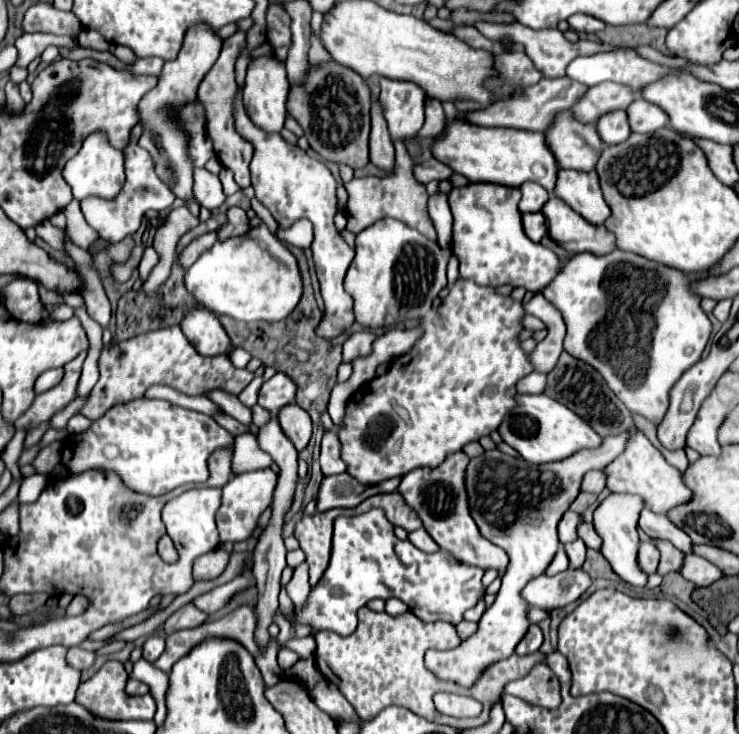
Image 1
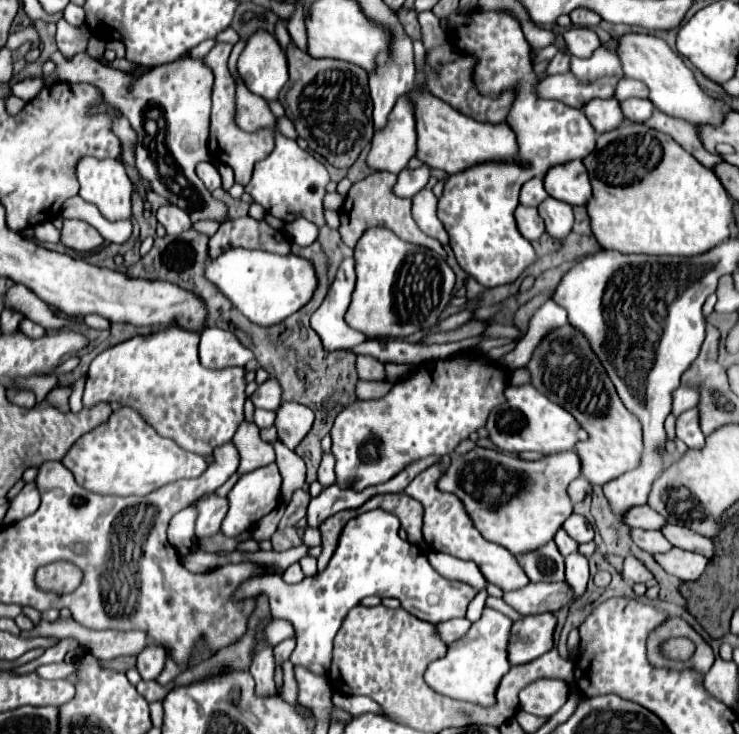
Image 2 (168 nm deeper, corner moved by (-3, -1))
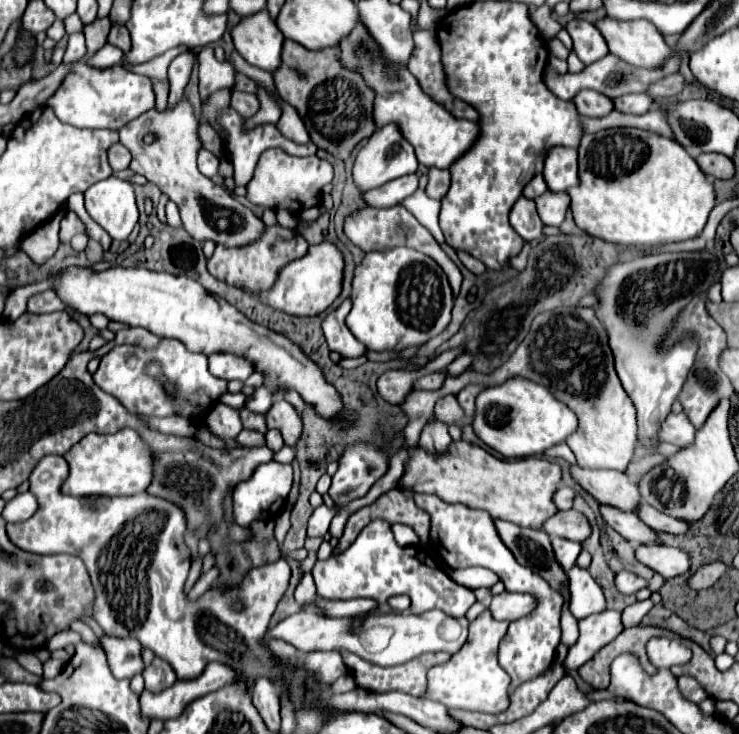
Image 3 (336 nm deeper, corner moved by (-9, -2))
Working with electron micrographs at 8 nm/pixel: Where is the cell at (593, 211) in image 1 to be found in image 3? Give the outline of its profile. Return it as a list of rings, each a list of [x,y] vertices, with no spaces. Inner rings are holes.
[[[553,148],[547,154],[547,164],[543,170],[545,182],[551,192],[567,192],[573,186],[579,186],[579,166],[575,150]]]

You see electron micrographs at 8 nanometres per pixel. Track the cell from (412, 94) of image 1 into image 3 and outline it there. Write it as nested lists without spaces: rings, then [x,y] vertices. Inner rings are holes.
[[[385,124],[383,128],[379,128],[371,140],[367,142],[367,146],[357,154],[355,164],[353,164],[353,180],[359,186],[359,190],[367,192],[373,188],[379,188],[381,184],[395,180],[399,176],[405,174],[413,174],[417,172],[417,158],[415,158],[415,150],[413,146],[405,140],[405,136],[401,134],[397,124]]]

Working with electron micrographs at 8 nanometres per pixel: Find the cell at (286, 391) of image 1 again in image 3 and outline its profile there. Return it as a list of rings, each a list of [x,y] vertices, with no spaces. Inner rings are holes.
[[[259,386],[255,390],[255,394],[251,394],[247,398],[245,406],[251,408],[251,412],[263,412],[265,414],[273,406],[273,392],[269,388],[265,388],[265,386]]]

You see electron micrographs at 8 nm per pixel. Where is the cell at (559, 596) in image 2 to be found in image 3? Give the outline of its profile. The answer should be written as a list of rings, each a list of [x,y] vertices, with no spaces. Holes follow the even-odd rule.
[[[503,592],[499,596],[493,596],[491,600],[491,614],[495,614],[497,620],[519,620],[527,614],[531,614],[537,606],[537,598],[531,594],[513,594],[513,592]]]

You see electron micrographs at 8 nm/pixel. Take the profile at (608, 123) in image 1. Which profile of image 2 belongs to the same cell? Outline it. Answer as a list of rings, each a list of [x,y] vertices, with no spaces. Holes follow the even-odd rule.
[[[591,99],[581,111],[597,133],[617,129],[623,121],[623,113],[617,99]]]

